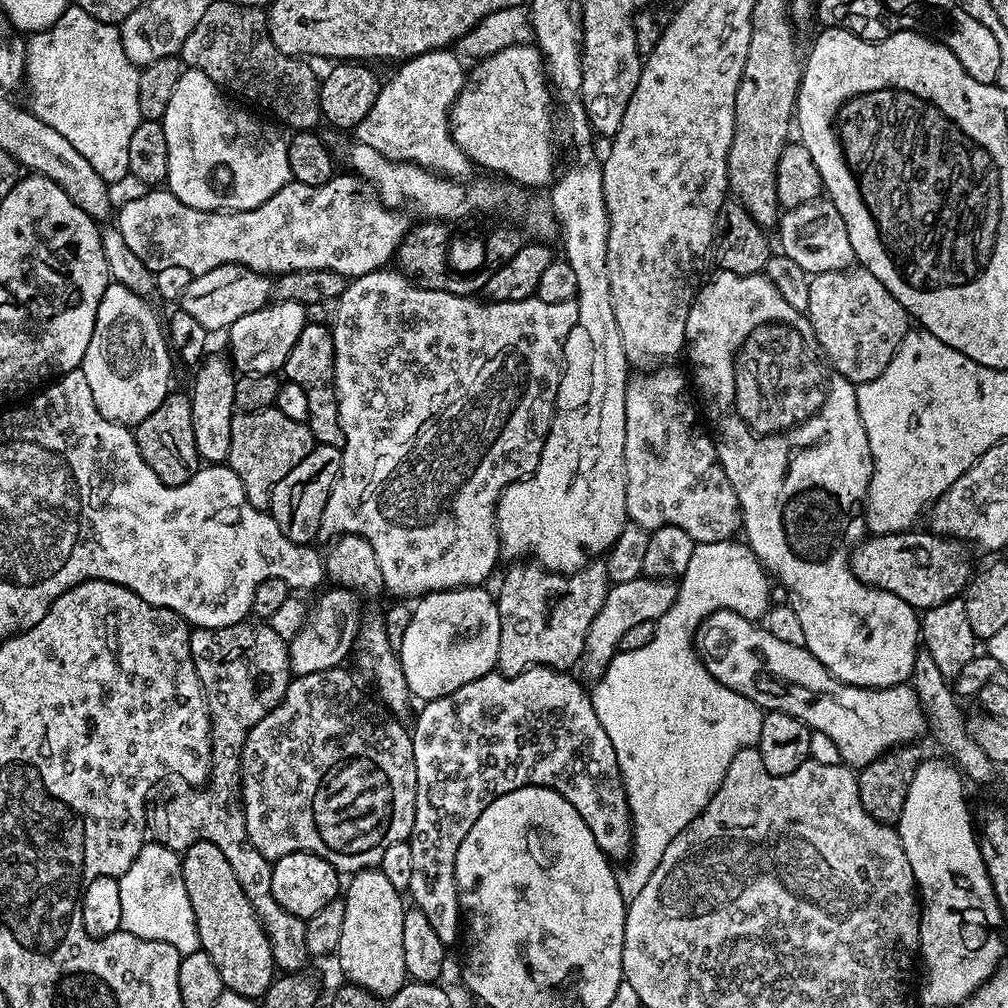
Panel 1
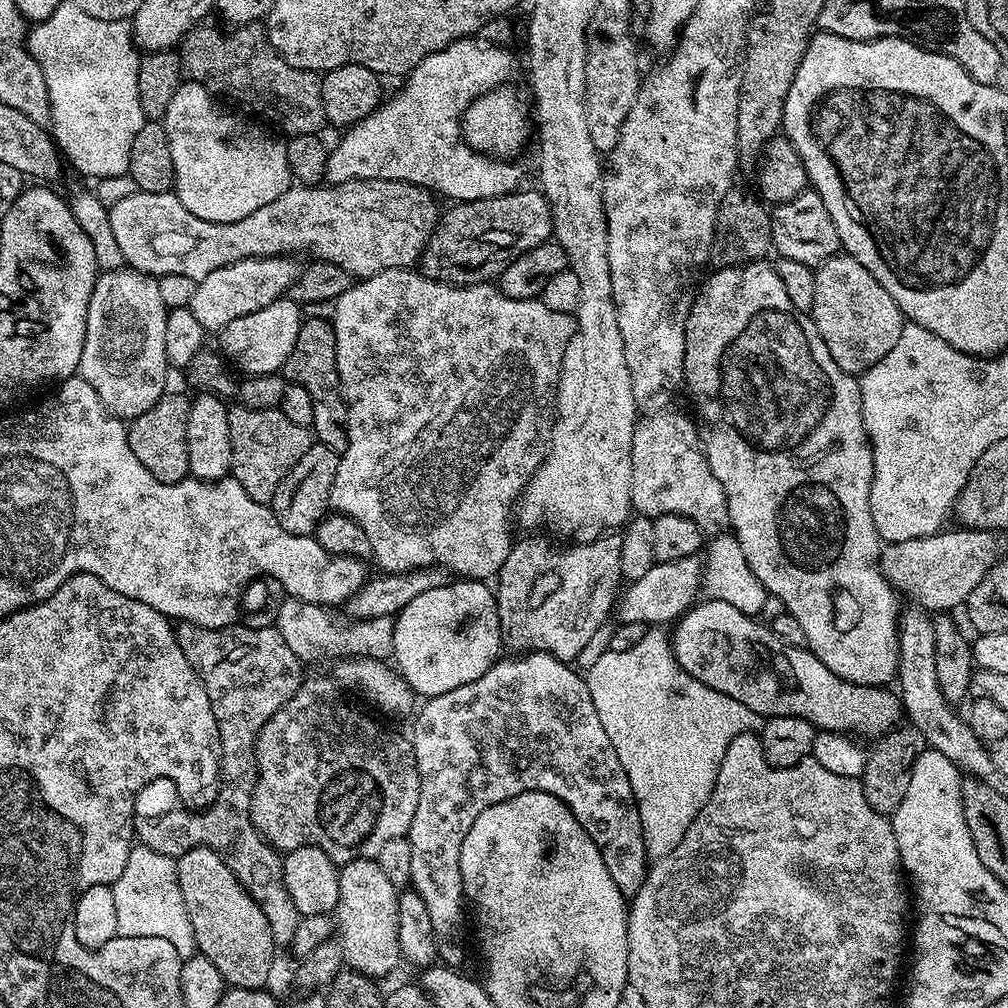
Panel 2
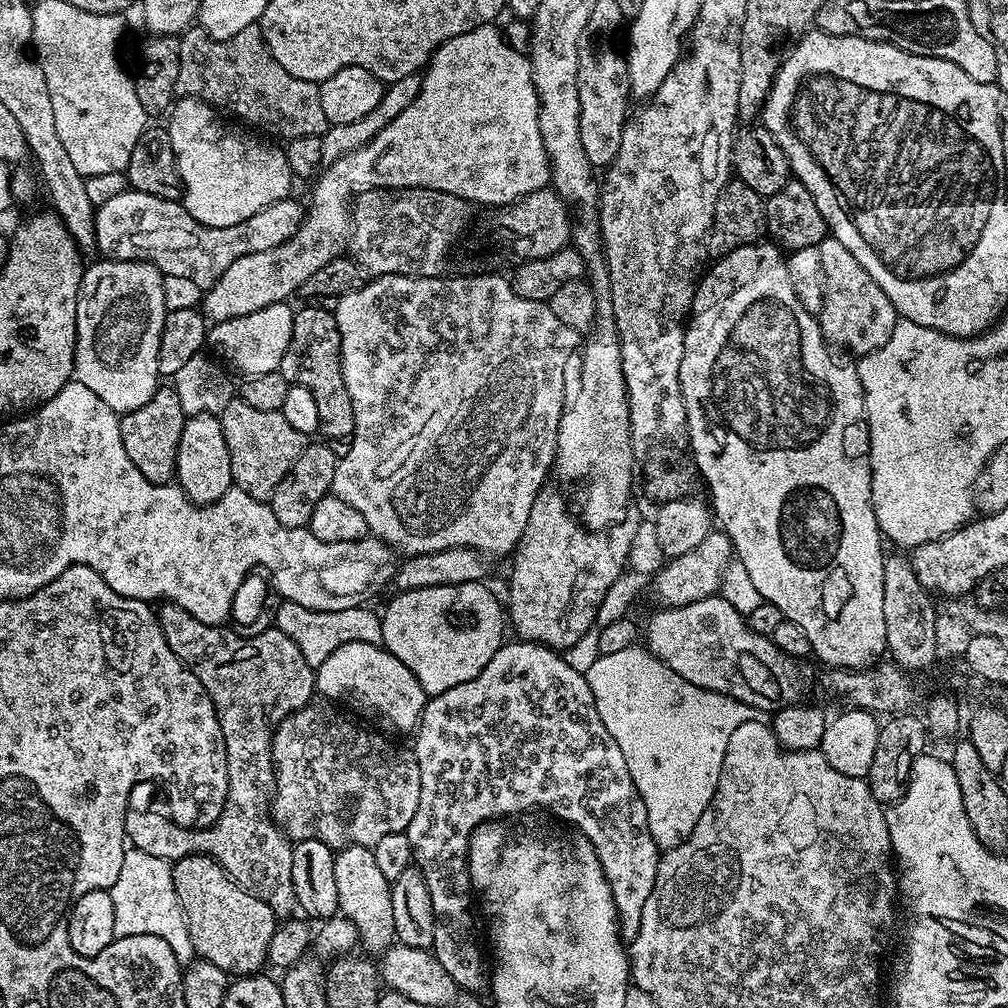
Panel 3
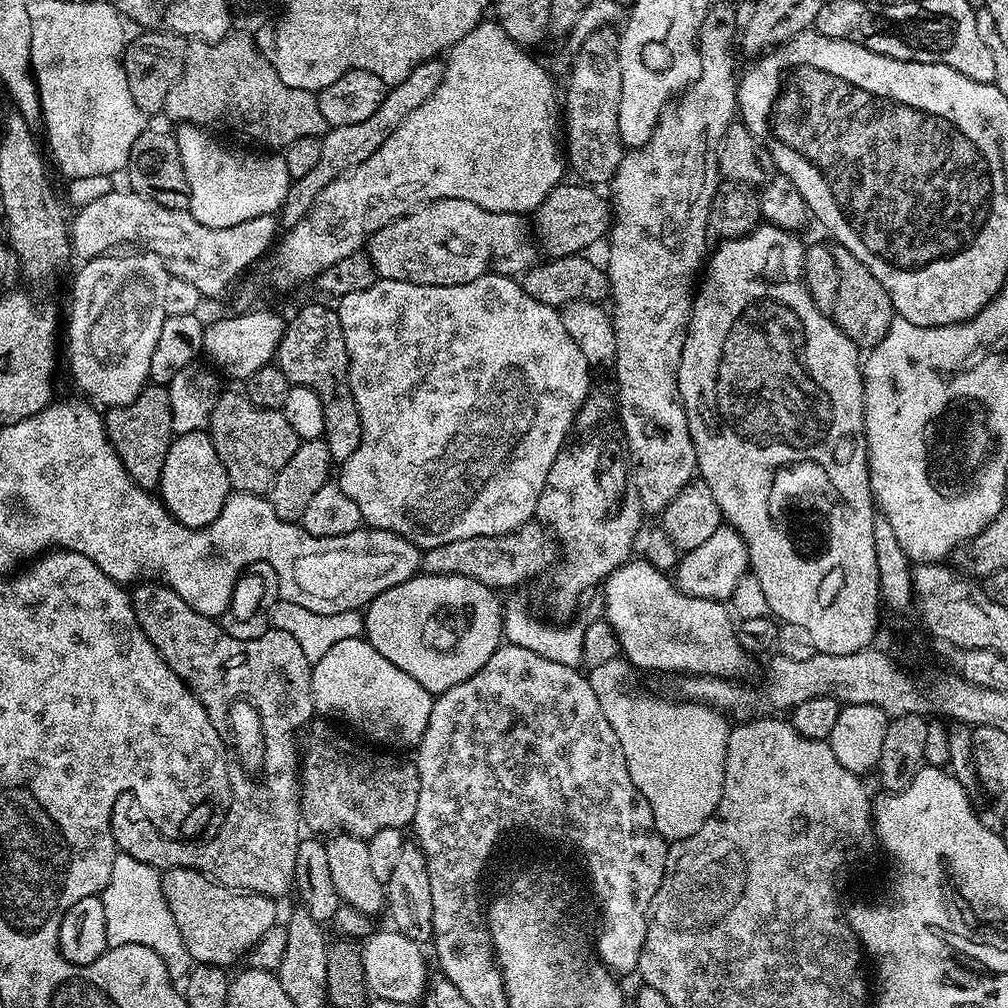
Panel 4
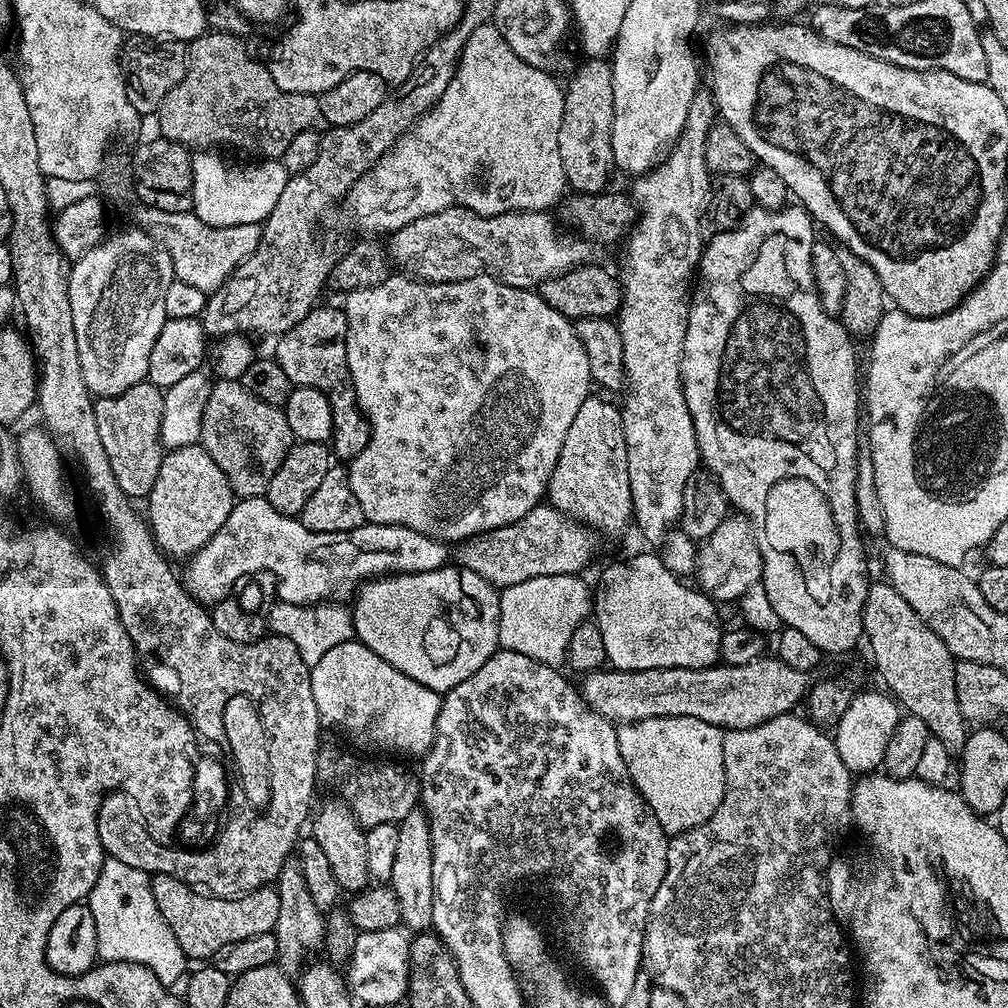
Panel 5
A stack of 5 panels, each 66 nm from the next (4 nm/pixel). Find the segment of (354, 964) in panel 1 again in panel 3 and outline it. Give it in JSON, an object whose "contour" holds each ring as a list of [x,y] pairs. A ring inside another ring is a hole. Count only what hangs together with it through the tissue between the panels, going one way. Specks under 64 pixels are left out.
{"contour":[[[346,846],[336,852],[334,878],[338,889],[339,915],[350,918],[359,934],[359,947],[365,953],[383,954],[396,940],[394,930],[394,906],[390,902],[392,886],[382,874],[378,862],[374,862],[372,849],[366,846]]]}

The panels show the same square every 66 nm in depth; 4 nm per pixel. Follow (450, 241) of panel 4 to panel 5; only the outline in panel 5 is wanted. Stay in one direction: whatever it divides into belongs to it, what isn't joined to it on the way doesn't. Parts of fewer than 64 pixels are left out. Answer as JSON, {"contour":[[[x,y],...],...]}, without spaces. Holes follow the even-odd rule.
{"contour":[[[447,208],[438,214],[426,214],[426,218],[418,218],[391,233],[386,247],[393,265],[413,280],[441,284],[492,276],[515,288],[535,289],[550,278],[594,260],[591,240],[568,230],[560,233],[561,225],[550,217],[548,212],[483,216],[465,208]]]}

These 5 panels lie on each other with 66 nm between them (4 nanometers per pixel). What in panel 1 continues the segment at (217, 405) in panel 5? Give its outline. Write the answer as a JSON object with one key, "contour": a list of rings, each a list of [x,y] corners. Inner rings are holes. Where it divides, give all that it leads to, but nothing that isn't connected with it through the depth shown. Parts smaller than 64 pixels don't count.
{"contour":[[[275,406],[257,412],[237,411],[230,422],[230,454],[226,463],[238,474],[250,506],[268,510],[272,506],[274,486],[278,486],[316,445],[307,423],[286,418]]]}

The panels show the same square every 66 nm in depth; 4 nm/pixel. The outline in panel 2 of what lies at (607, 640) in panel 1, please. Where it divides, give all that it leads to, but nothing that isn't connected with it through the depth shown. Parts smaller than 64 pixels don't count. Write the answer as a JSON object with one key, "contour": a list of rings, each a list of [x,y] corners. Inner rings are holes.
{"contour":[[[699,555],[653,564],[650,570],[646,570],[646,574],[642,574],[642,578],[631,581],[619,593],[619,623],[638,622],[645,626],[664,626],[667,620],[679,620],[683,613],[697,603],[696,595],[701,595],[702,592],[703,574],[704,566]]]}

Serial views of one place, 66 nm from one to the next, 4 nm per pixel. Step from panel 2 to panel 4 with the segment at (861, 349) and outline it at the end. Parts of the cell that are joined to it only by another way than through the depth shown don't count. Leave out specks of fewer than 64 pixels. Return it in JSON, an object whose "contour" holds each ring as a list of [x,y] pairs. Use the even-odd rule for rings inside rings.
{"contour":[[[833,243],[831,250],[834,266],[838,266],[838,298],[834,298],[834,310],[830,315],[842,334],[846,334],[846,338],[853,340],[857,346],[877,344],[894,318],[890,294],[886,294],[882,282],[878,282],[878,278],[874,278],[874,274],[870,274],[870,270],[866,270],[866,266],[862,266],[862,262],[846,250],[846,246]]]}

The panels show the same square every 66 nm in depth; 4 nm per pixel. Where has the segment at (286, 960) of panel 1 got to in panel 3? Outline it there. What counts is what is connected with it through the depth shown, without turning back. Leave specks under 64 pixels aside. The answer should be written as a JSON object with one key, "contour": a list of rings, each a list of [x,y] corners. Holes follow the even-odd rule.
{"contour":[[[164,602],[159,608],[158,619],[166,642],[170,642],[170,650],[174,650],[180,661],[192,669],[204,688],[212,688],[208,696],[210,699],[216,696],[214,706],[220,704],[216,717],[220,720],[226,742],[228,793],[220,816],[207,825],[209,828],[178,825],[161,811],[153,814],[152,824],[125,823],[124,835],[131,847],[140,848],[146,854],[154,854],[154,858],[169,862],[197,854],[210,856],[222,866],[222,870],[226,870],[228,877],[238,887],[254,894],[254,898],[262,898],[262,902],[266,902],[266,906],[270,906],[278,918],[291,917],[296,908],[294,878],[290,874],[294,844],[281,832],[270,811],[270,801],[276,787],[276,770],[272,767],[272,733],[276,725],[298,709],[305,708],[313,699],[316,673],[306,658],[302,658],[302,650],[298,650],[298,646],[294,646],[294,642],[290,642],[290,638],[275,626],[257,636],[242,636],[239,631],[232,629],[231,632],[228,626],[198,622],[177,604]]]}

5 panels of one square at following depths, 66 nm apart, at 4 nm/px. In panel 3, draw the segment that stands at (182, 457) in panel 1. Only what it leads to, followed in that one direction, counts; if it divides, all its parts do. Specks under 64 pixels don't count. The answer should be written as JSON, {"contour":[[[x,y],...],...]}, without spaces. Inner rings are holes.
{"contour":[[[172,386],[157,388],[154,398],[150,398],[146,406],[138,406],[138,410],[120,416],[122,446],[126,446],[130,462],[134,462],[138,470],[142,470],[151,484],[166,484],[175,477],[178,442],[182,438],[185,419],[182,402],[178,402],[178,394]]]}

